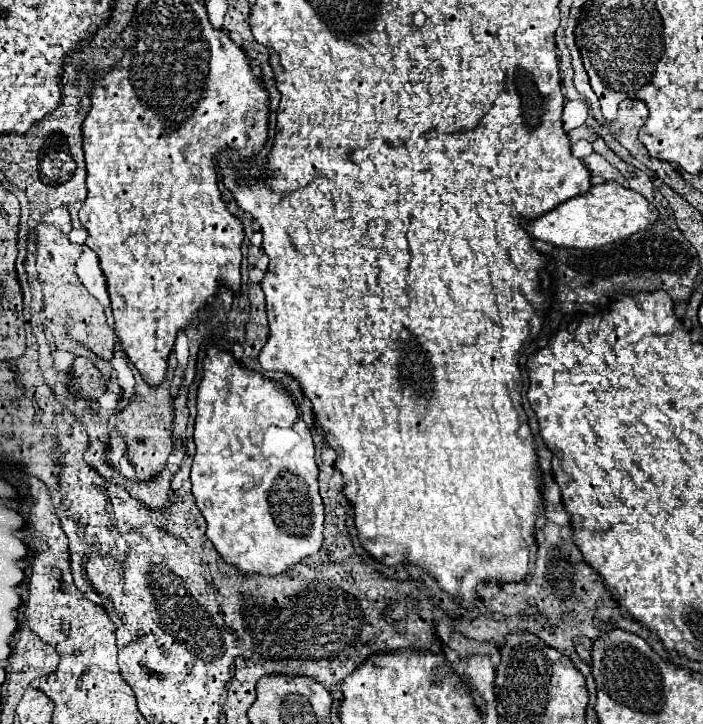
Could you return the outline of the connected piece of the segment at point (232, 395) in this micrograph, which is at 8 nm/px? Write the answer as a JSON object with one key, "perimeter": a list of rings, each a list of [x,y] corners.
{"perimeter":[[[210,347],[208,355],[204,359],[204,379],[198,387],[198,415],[196,415],[196,425],[194,425],[194,443],[196,443],[196,455],[194,455],[194,463],[192,463],[192,493],[196,497],[198,509],[202,511],[204,519],[208,523],[206,537],[212,541],[216,551],[230,565],[234,565],[244,575],[256,573],[256,575],[274,577],[274,575],[282,575],[284,571],[288,571],[288,567],[294,567],[296,563],[304,561],[306,557],[314,555],[316,551],[320,551],[322,541],[324,541],[324,535],[322,535],[324,505],[322,505],[322,497],[318,493],[318,465],[314,461],[314,443],[312,443],[308,425],[302,421],[292,397],[288,395],[288,391],[284,389],[282,383],[272,381],[260,373],[254,373],[254,371],[242,367],[240,363],[236,363],[232,353]]]}

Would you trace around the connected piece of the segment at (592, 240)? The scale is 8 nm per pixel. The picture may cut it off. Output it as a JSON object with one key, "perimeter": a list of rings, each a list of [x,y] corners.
{"perimeter":[[[606,181],[602,185],[594,185],[584,195],[564,201],[550,213],[540,215],[538,219],[524,225],[524,229],[534,239],[552,243],[556,247],[596,249],[596,247],[604,247],[606,243],[614,243],[616,239],[626,239],[628,235],[634,235],[638,231],[646,231],[656,223],[658,223],[656,207],[650,205],[640,193],[622,187],[616,181]]]}

